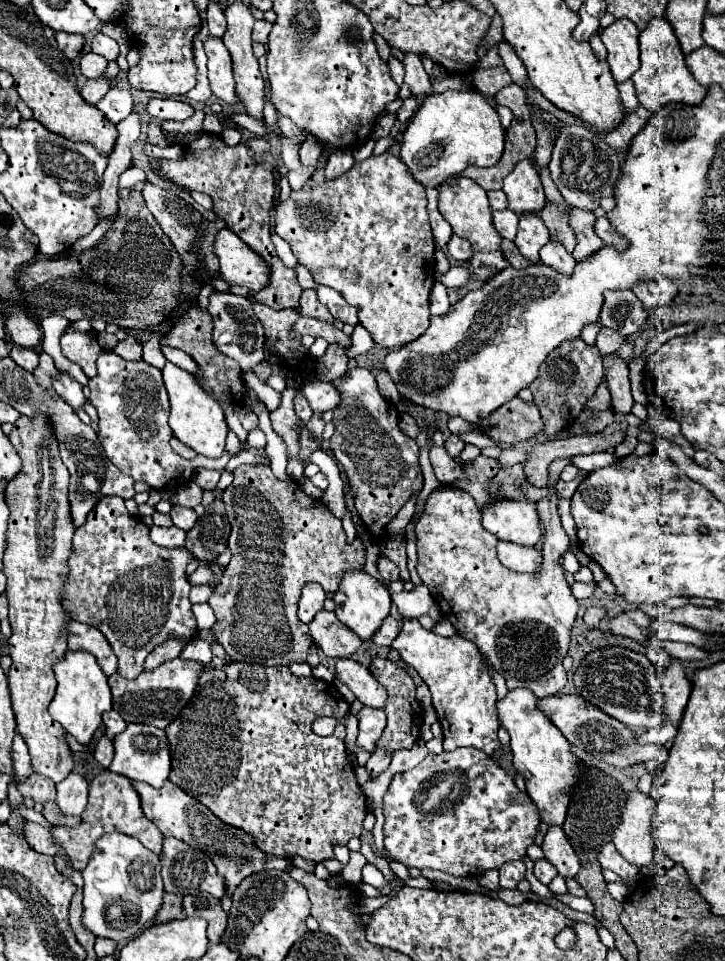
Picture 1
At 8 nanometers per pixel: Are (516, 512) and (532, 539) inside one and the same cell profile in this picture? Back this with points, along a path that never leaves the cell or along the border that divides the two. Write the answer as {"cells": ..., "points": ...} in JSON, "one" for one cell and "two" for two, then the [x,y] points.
{"cells":"one","points":[[525,526]]}

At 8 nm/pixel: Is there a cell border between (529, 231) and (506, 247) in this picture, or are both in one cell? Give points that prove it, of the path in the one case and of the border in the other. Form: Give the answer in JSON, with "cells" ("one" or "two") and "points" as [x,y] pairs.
{"cells":"two","points":[[513,241],[513,243],[516,245],[517,251],[520,252],[520,254],[523,256],[523,259],[525,259],[527,263],[531,263],[531,265]]}

